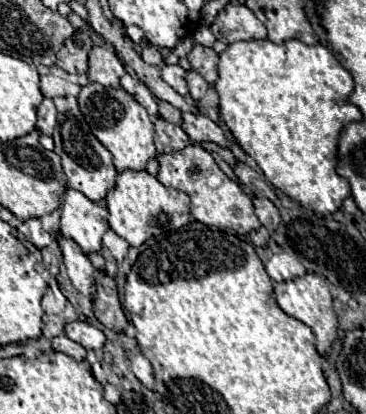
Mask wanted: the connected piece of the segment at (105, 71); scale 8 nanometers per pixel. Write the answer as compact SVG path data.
M94 45L88 55L88 79L104 87L118 88L120 77L126 74L122 61L108 45Z

